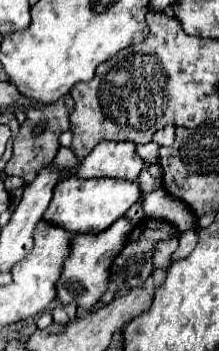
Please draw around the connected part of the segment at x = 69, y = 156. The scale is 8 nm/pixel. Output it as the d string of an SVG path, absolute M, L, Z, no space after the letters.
M59 147L53 163L55 163L55 167L59 167L59 171L61 169L75 169L79 165L79 159L75 157L75 153L73 153L71 148Z

